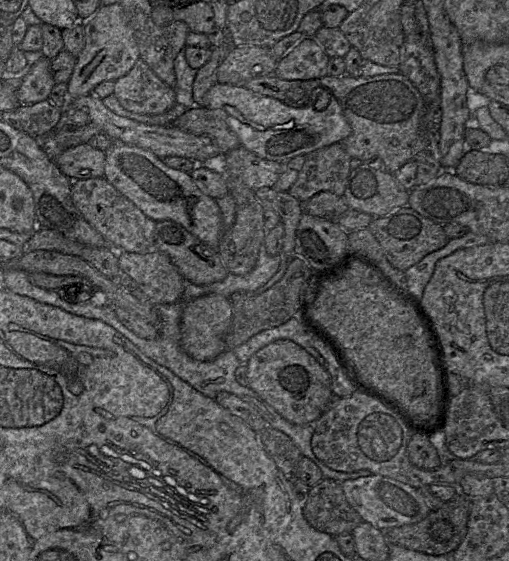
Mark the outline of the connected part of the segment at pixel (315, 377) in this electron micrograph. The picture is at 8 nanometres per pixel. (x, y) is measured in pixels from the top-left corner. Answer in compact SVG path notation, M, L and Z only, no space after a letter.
M280 339L255 352L247 362L248 387L281 417L296 425L314 423L333 396L328 371L296 343Z

